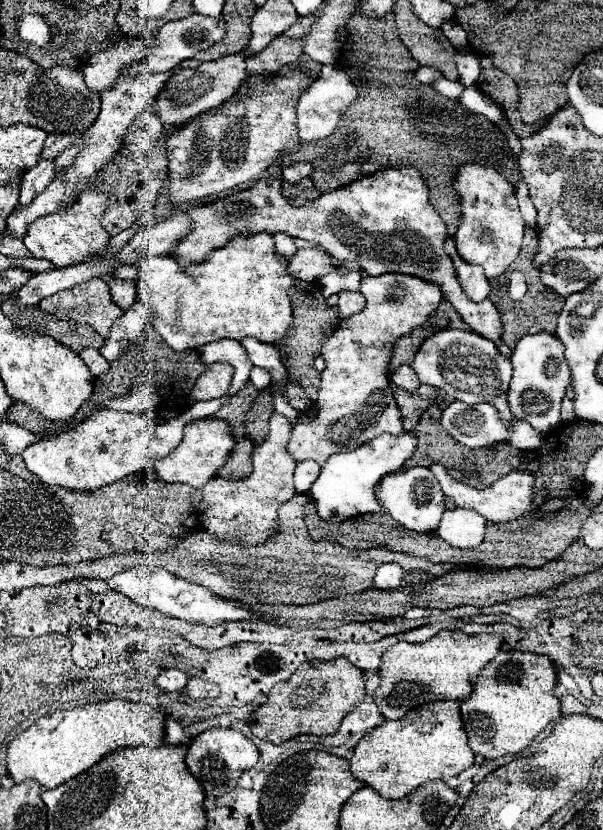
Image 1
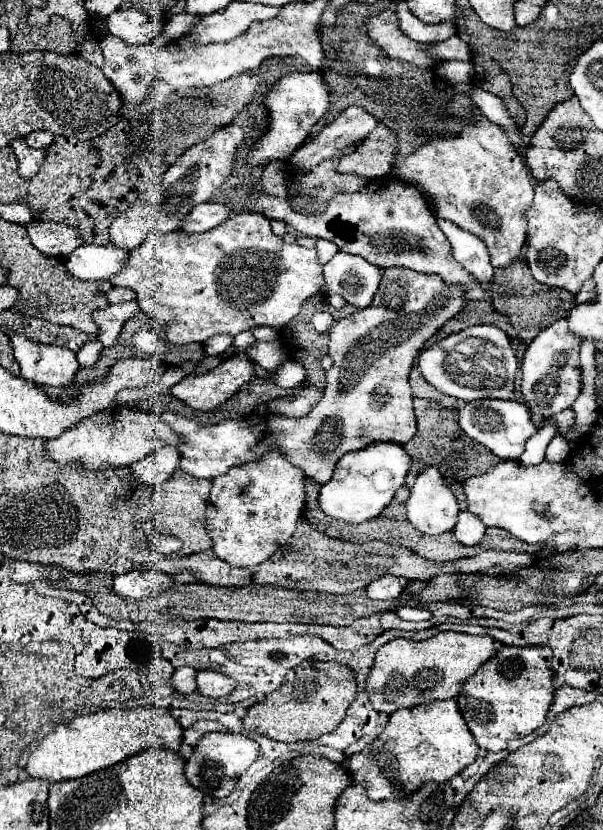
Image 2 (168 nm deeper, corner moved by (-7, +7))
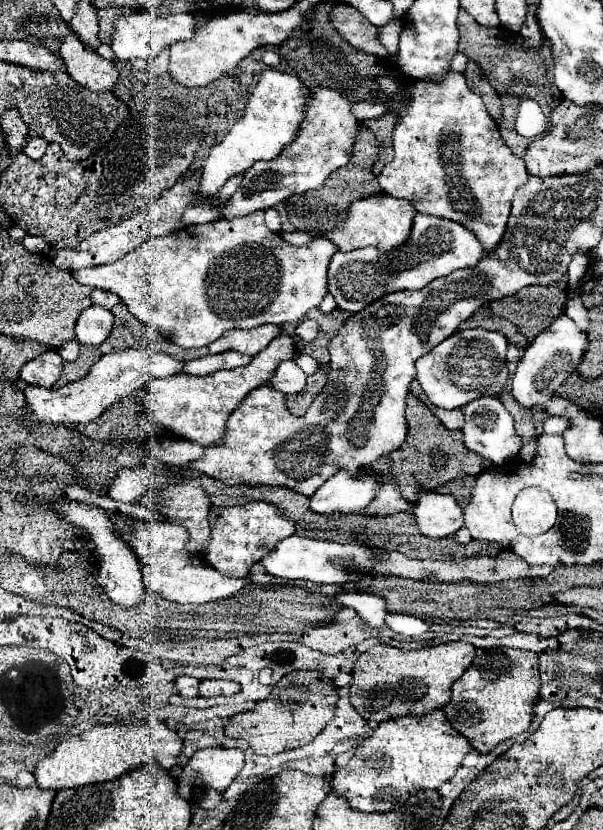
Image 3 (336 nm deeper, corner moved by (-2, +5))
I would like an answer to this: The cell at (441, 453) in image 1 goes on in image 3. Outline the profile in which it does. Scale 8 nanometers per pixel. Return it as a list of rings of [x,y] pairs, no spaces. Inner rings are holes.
[[[406,400],[406,420],[408,420],[408,436],[406,442],[396,450],[380,458],[380,466],[374,468],[376,472],[382,472],[386,482],[392,482],[400,488],[402,496],[408,502],[418,500],[420,490],[434,490],[436,486],[442,486],[450,480],[458,480],[464,476],[478,476],[486,468],[490,468],[490,460],[470,452],[462,444],[460,430],[448,430],[442,426],[442,422],[430,412],[426,404],[420,400]]]

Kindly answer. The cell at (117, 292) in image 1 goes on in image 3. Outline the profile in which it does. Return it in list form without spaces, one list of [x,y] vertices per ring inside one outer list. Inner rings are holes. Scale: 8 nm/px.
[[[94,290],[92,292],[92,302],[96,306],[102,306],[102,308],[110,310],[110,308],[114,308],[120,302],[120,298],[116,294],[112,294],[112,292],[106,292],[106,290]]]

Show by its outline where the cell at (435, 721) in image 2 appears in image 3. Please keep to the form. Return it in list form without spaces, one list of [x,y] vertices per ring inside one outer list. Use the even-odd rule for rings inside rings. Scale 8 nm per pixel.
[[[440,708],[428,716],[386,720],[358,746],[352,760],[332,774],[332,792],[346,798],[354,810],[390,812],[418,790],[438,790],[456,774],[470,750],[470,742],[452,728]]]

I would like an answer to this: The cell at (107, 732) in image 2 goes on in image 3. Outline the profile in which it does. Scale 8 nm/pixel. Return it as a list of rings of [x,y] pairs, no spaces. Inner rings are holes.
[[[144,720],[132,724],[96,724],[80,732],[78,736],[70,736],[68,740],[60,742],[52,754],[42,758],[34,768],[34,778],[40,788],[76,788],[94,782],[106,782],[112,778],[122,776],[124,772],[132,770],[134,766],[142,764],[158,764],[170,770],[176,764],[178,754],[182,752],[182,738],[178,732],[170,730],[164,722],[158,720]]]

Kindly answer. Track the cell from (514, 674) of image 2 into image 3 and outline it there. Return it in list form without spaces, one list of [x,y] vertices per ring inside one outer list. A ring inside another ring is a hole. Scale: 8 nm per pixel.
[[[490,648],[478,650],[474,664],[454,682],[452,700],[442,710],[450,724],[466,736],[478,752],[488,754],[500,742],[530,728],[538,696],[538,654],[512,648]]]

